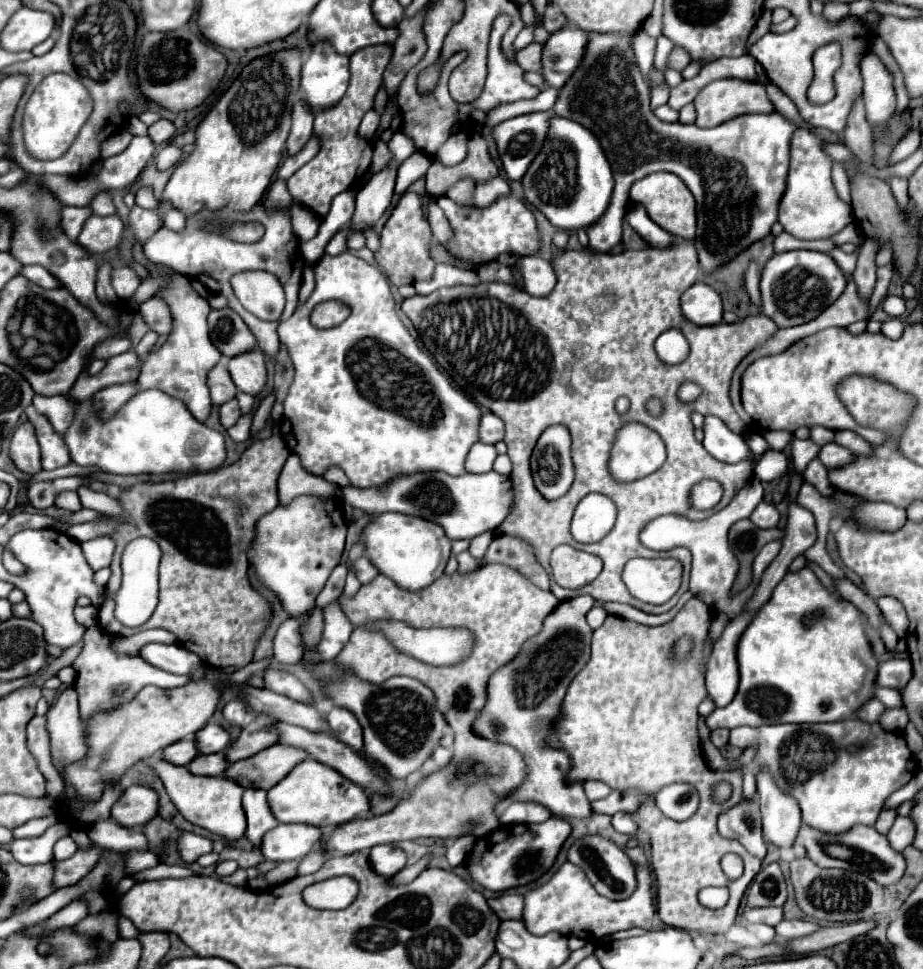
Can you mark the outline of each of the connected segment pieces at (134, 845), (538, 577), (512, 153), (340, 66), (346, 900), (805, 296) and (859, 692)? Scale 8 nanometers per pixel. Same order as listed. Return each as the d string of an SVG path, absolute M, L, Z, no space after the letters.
M112 819L92 823L86 833L102 849L110 849L110 851L148 849L148 837L142 831L122 827Z
M498 535L488 551L486 551L486 559L482 561L486 563L508 563L510 567L518 571L522 571L522 575L526 575L534 585L542 587L542 589L550 589L548 587L548 573L544 571L544 567L540 565L540 561L534 555L534 547L530 547L526 541L520 537L512 537L512 535Z
M530 113L498 123L492 137L498 147L504 171L510 179L520 181L526 167L532 163L542 139L546 137L546 123L554 113Z
M328 41L316 43L302 65L302 101L306 101L312 111L332 107L342 99L348 77L348 55L336 53Z
M334 877L320 881L304 891L304 899L316 909L344 909L356 897L356 883L348 877Z
M788 251L774 255L762 271L760 291L762 309L778 327L802 325L816 319L826 307L830 307L846 289L846 277L836 261L828 253L818 251Z
M804 567L796 573L786 573L782 583L776 585L774 595L770 597L770 601L756 613L756 617L752 619L752 623L748 625L748 629L742 633L740 643L738 643L738 665L740 665L740 689L734 697L734 701L722 709L716 709L712 715L706 717L706 725L710 729L718 729L718 727L740 727L740 725L750 725L750 727L760 727L760 725L772 725L772 723L826 723L826 721L840 721L844 717L854 717L856 711L860 709L860 705L864 701L868 701L870 697L874 697L876 691L876 675L878 675L878 661L872 653L872 645L864 633L864 625L862 625L862 613L858 611L858 607L854 607L850 601L838 597L836 593L828 591L820 579L812 573L812 569Z

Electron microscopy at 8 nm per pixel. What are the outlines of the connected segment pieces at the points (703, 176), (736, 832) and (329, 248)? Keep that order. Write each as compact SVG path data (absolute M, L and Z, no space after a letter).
M642 29L628 31L628 33L592 33L582 63L578 65L574 75L566 81L566 85L560 89L558 101L554 105L554 113L558 117L578 121L600 139L602 149L612 165L612 173L616 181L612 191L612 201L606 213L596 223L586 227L586 233L590 237L590 247L606 253L610 251L610 247L618 245L622 239L622 221L626 215L626 207L630 203L630 195L628 195L630 187L638 179L644 179L650 173L668 171L678 175L696 199L696 211L698 211L698 231L694 239L696 251L704 275L712 275L722 265L738 257L752 243L770 235L772 225L778 219L778 201L786 187L786 173L790 161L788 147L790 147L792 131L796 127L776 111L770 115L754 115L754 113L740 115L710 129L660 121L650 111L650 89L642 73L638 71L636 57L632 51L632 39L640 31Z
M758 799L740 801L738 807L732 807L730 811L722 813L718 817L718 833L722 837L738 839L746 847L746 851L752 853L754 857L758 859L766 857L766 843L762 839Z
M340 231L340 233L336 233L332 239L330 239L330 243L326 245L326 253L328 255L340 255L340 253L344 253L346 251L346 231Z

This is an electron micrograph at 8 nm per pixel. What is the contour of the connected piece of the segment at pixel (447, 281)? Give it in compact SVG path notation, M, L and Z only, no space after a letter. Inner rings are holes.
M436 265L436 271L430 279L414 283L418 295L430 295L440 287L456 287L456 285L480 285L480 277L474 269L458 269L450 265Z

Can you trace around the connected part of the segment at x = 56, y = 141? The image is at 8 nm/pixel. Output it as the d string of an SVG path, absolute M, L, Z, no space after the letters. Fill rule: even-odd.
M52 73L48 75L30 95L26 107L24 107L24 119L22 119L22 133L24 133L24 145L26 151L40 161L56 159L60 157L70 143L76 139L80 127L86 123L88 115L92 111L92 97L84 89L80 81L66 73Z

